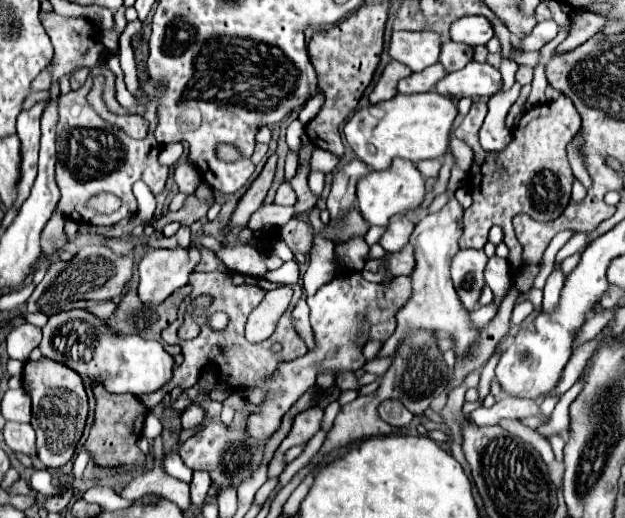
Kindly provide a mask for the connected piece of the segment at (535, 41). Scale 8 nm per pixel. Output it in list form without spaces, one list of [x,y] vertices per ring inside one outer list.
[[[552,19],[542,21],[534,27],[534,31],[526,39],[520,41],[518,49],[520,51],[538,51],[542,45],[546,45],[550,39],[554,39],[558,31],[560,31],[560,27],[556,21],[552,21]]]

